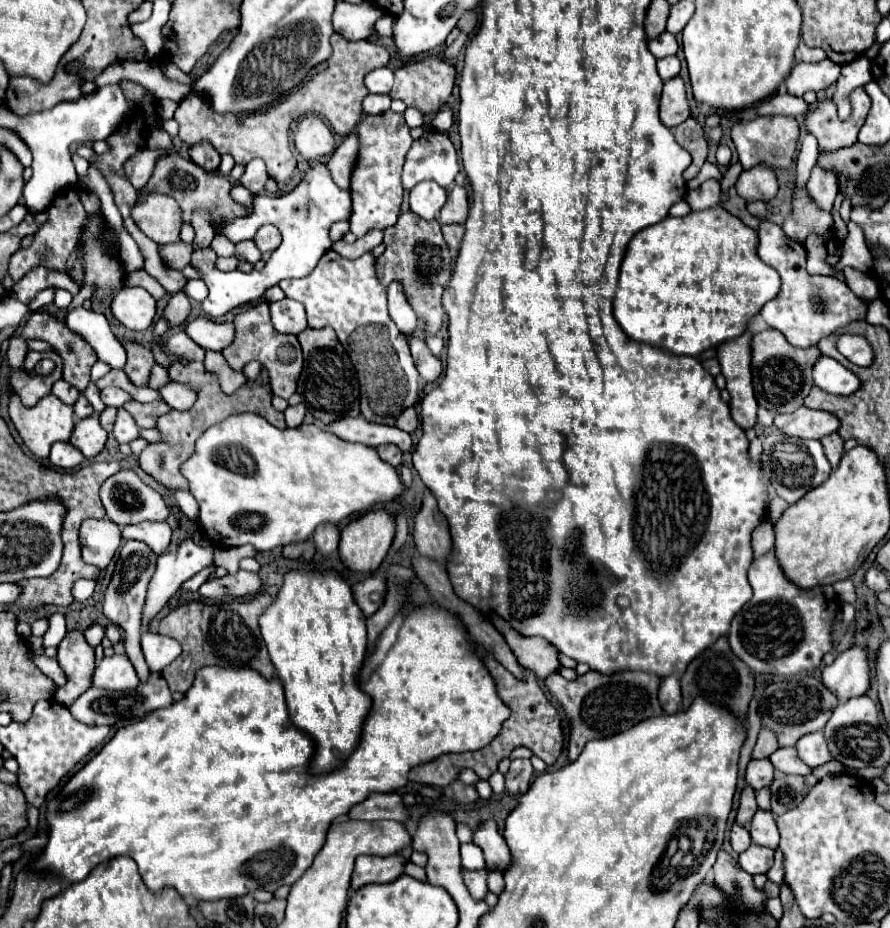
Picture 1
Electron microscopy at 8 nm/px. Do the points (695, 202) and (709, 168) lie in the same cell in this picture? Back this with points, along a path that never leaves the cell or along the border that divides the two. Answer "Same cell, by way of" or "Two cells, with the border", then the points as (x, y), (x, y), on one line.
Two cells, with the border (688, 189), (696, 189), (709, 179), (714, 179), (720, 182)

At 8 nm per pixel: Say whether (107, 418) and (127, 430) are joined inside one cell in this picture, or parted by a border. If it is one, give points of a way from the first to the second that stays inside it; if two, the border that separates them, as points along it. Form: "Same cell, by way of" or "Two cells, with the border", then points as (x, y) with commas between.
Two cells, with the border (112, 434), (114, 424), (117, 418), (118, 408)

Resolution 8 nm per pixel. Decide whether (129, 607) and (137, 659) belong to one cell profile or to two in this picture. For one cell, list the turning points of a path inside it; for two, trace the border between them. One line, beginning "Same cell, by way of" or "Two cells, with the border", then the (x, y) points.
Same cell, by way of (132, 633)

